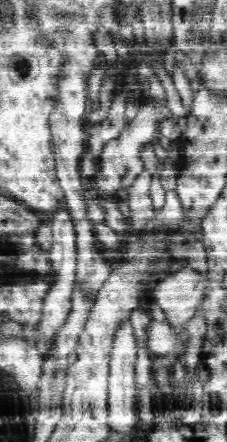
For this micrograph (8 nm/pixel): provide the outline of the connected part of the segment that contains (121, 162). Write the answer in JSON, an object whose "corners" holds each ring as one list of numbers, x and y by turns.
{"corners":[[150,102,140,106,134,120,128,123,116,138,104,145,102,157,98,160,97,174,94,177,96,189,94,193,89,194,89,197,100,193,106,195,104,192,108,192,108,195,116,199,123,196,144,170,143,163,140,161,141,144,144,141,154,141,154,136,156,136,154,132,159,128,159,123,169,115,171,113,165,105,162,106,162,110,154,108]]}

